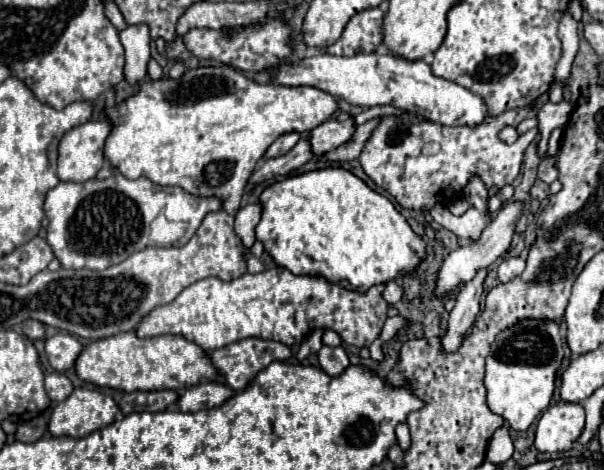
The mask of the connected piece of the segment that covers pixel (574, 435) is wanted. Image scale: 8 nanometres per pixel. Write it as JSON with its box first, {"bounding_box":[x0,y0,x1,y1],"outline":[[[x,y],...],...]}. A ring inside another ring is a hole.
{"bounding_box":[536,402,584,452],"outline":[[[558,402],[550,406],[536,426],[536,448],[540,452],[570,450],[584,428],[582,404]]]}

